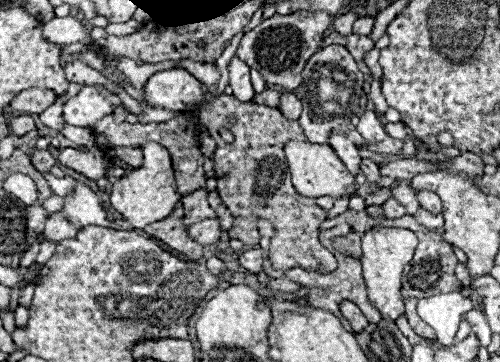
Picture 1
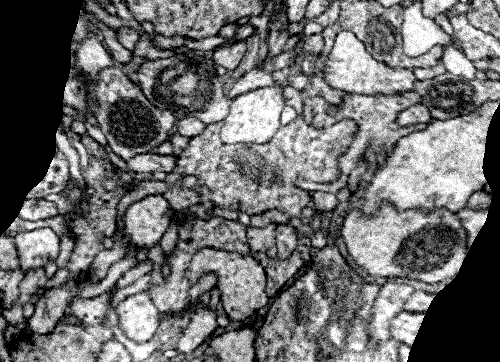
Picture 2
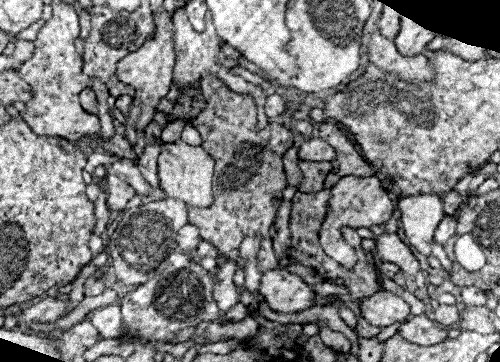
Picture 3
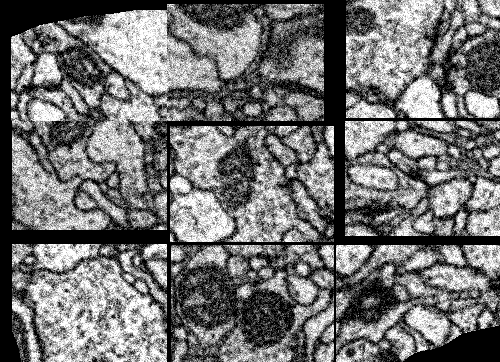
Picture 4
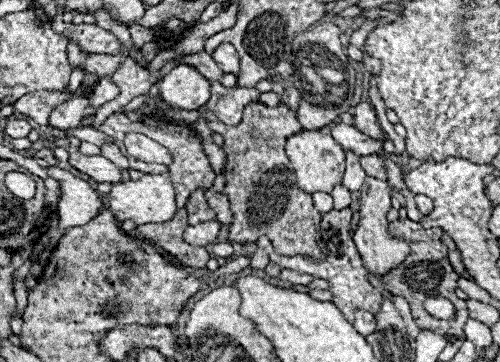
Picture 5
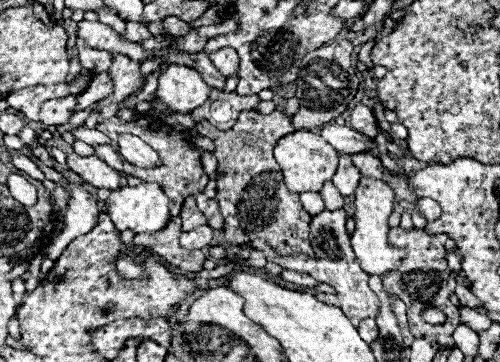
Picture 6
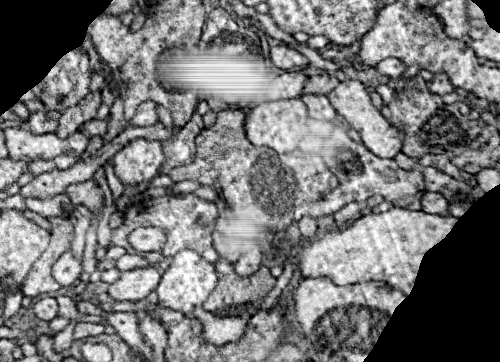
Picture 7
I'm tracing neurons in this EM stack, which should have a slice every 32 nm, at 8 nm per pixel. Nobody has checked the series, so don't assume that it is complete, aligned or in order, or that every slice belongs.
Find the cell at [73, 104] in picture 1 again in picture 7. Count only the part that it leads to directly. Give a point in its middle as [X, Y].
[66, 270]

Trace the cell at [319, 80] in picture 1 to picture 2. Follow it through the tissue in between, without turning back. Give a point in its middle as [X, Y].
[180, 85]

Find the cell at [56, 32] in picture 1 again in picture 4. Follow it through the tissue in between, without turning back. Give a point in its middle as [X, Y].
[451, 278]

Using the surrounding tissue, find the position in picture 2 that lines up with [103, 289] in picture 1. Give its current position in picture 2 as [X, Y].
[312, 351]

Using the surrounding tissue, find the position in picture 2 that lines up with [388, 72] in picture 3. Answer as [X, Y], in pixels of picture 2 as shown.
[368, 308]

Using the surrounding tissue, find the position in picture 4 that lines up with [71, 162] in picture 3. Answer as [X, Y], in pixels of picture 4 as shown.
[107, 274]

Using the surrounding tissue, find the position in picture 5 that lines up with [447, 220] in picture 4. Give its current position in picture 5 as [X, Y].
[85, 90]

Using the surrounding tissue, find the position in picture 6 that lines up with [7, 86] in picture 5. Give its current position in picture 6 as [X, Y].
[3, 82]

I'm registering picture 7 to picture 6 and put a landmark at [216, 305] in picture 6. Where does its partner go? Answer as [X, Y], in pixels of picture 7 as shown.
[314, 297]

